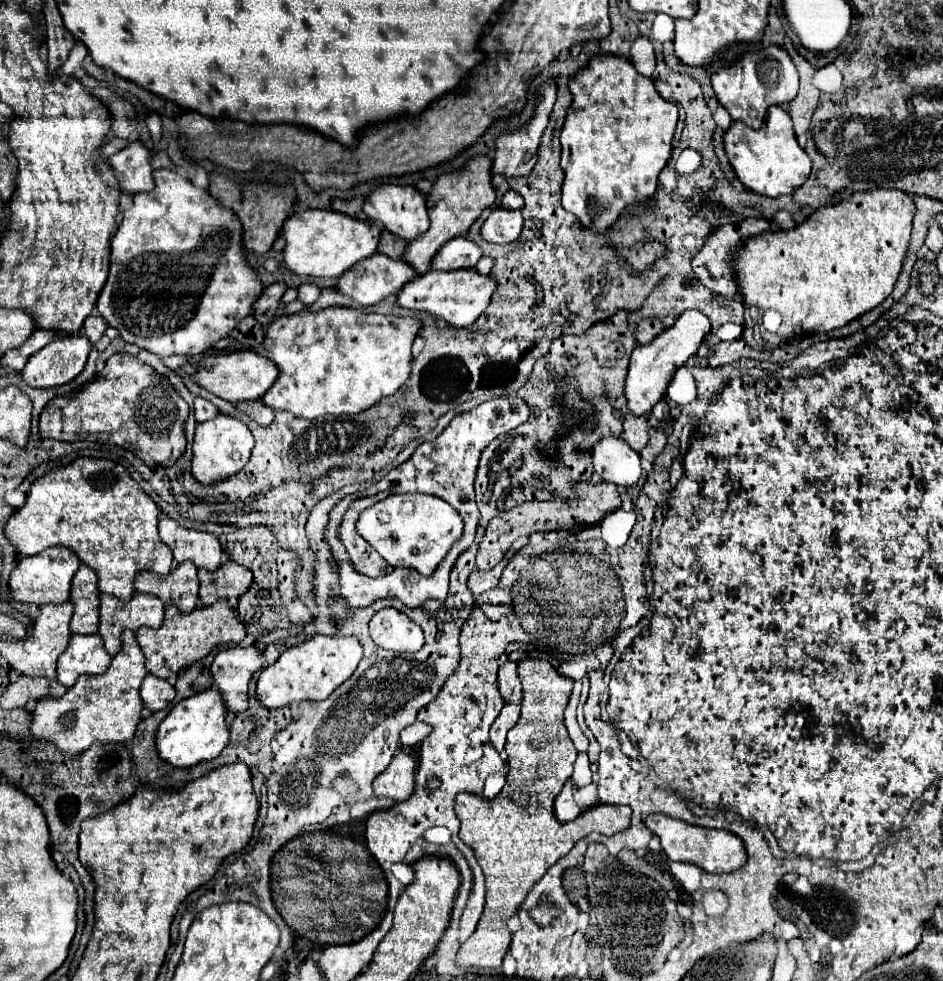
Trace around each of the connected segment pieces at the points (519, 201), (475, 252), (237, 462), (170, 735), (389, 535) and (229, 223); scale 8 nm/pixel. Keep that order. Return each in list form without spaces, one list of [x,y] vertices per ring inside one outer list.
[[[514,189],[506,191],[506,195],[502,197],[502,203],[500,203],[502,209],[522,209],[524,207],[524,199],[522,195],[518,195]]]
[[[456,237],[442,245],[442,249],[432,259],[432,269],[440,271],[456,271],[456,269],[472,269],[476,267],[482,251],[478,245],[468,241],[466,237]]]
[[[218,415],[214,421],[206,421],[202,425],[196,425],[196,437],[194,437],[194,457],[192,457],[192,475],[202,485],[216,485],[238,471],[244,469],[244,465],[250,461],[250,453],[254,447],[254,437],[246,423],[240,419]]]
[[[208,689],[194,697],[182,699],[170,711],[170,715],[158,727],[156,751],[160,759],[168,761],[172,767],[192,767],[196,763],[216,759],[228,745],[228,739],[230,731],[226,723],[226,709],[222,705],[222,697],[218,697],[218,693]]]
[[[396,493],[368,507],[356,521],[356,533],[392,567],[408,567],[430,576],[450,547],[462,537],[464,521],[444,499],[424,493]]]
[[[160,169],[160,171],[154,171],[154,181],[156,181],[156,187],[150,191],[150,193],[140,193],[140,195],[134,195],[134,205],[132,209],[124,211],[124,219],[122,219],[122,225],[118,227],[116,235],[112,237],[112,251],[110,251],[110,275],[108,275],[108,281],[104,285],[104,289],[100,291],[100,297],[98,297],[98,313],[102,315],[102,319],[118,329],[120,337],[126,341],[126,343],[134,343],[154,355],[160,355],[160,357],[166,357],[166,355],[186,355],[186,357],[192,357],[192,355],[202,355],[206,349],[210,349],[216,341],[224,339],[236,325],[238,321],[242,321],[244,317],[252,315],[252,305],[256,301],[256,297],[260,297],[262,293],[262,281],[260,277],[254,273],[254,269],[246,263],[246,253],[242,253],[242,225],[238,225],[238,219],[234,217],[234,213],[230,213],[230,209],[218,205],[210,193],[206,189],[196,189],[188,179],[184,179],[182,175],[170,171],[170,169]]]

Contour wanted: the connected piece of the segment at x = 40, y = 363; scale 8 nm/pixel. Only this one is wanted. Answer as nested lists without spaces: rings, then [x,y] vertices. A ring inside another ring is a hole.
[[[82,333],[64,335],[34,353],[22,369],[22,379],[30,387],[52,389],[70,383],[86,365],[92,345]]]

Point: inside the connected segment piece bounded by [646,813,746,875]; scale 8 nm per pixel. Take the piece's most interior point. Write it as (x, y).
(714, 851)

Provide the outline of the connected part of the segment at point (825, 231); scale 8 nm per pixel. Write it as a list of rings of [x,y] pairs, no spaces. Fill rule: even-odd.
[[[874,189],[864,193],[854,193],[838,205],[820,207],[804,223],[794,229],[764,231],[756,237],[748,237],[744,247],[734,253],[732,269],[738,281],[738,293],[744,303],[744,341],[754,349],[774,349],[786,339],[804,333],[826,333],[848,325],[862,313],[878,307],[890,293],[900,275],[902,259],[910,243],[914,217],[912,199],[898,189]],[[766,311],[776,311],[780,315],[780,325],[776,329],[760,327],[760,317]]]

